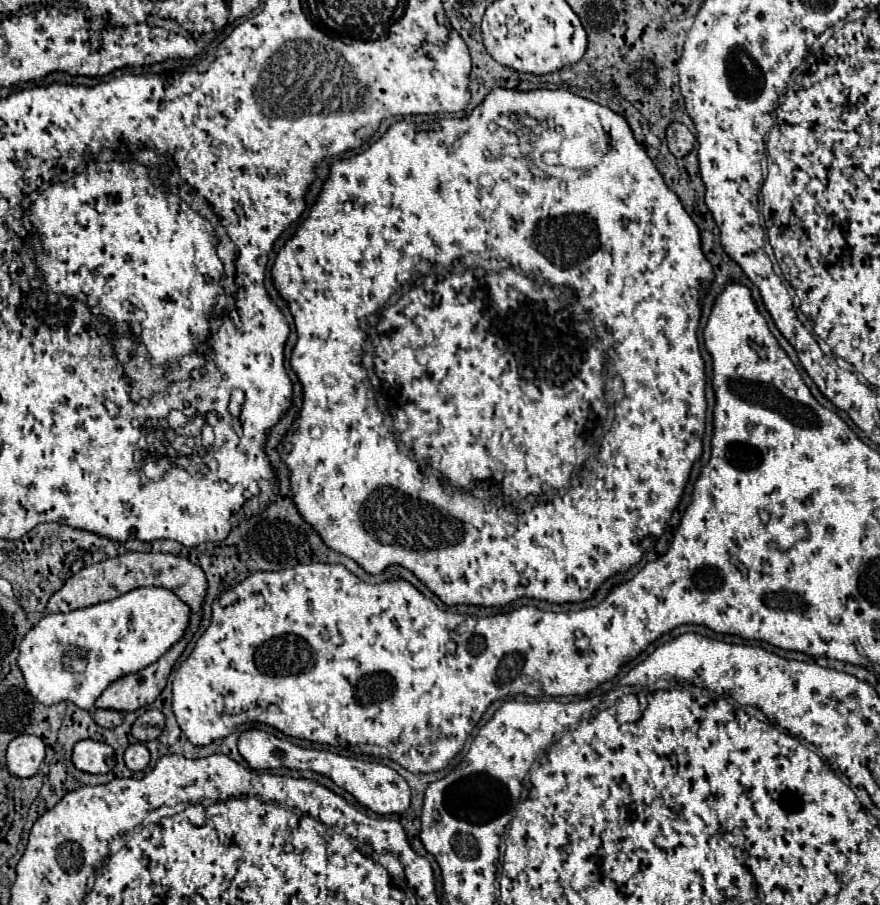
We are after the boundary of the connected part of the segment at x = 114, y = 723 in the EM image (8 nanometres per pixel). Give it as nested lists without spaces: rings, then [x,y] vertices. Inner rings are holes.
[[[95,710],[93,720],[103,728],[117,728],[123,722],[123,716],[115,710]]]

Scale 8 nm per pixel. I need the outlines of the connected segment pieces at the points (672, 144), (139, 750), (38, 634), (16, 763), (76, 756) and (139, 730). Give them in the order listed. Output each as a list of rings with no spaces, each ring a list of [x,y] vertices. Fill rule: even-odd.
[[[673,122],[667,128],[667,146],[675,158],[683,158],[693,150],[695,136],[681,122]]]
[[[131,744],[131,746],[125,750],[125,766],[127,766],[131,772],[145,770],[147,764],[149,764],[149,750],[147,750],[143,744]]]
[[[157,586],[135,588],[115,600],[99,602],[67,614],[45,614],[21,640],[17,666],[23,674],[29,694],[35,696],[43,706],[73,702],[83,710],[91,710],[95,700],[111,682],[157,662],[175,642],[179,642],[189,626],[189,616],[189,606],[175,592]]]
[[[23,734],[7,746],[7,768],[17,778],[31,778],[37,774],[45,758],[45,744],[37,736]]]
[[[81,740],[73,748],[73,764],[87,774],[107,774],[115,764],[115,754],[109,744]]]
[[[147,710],[145,714],[141,714],[133,728],[131,728],[131,734],[139,740],[139,742],[149,742],[149,740],[155,740],[159,738],[159,734],[163,732],[163,726],[165,726],[165,716],[161,710]]]

